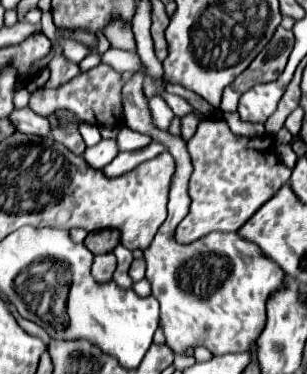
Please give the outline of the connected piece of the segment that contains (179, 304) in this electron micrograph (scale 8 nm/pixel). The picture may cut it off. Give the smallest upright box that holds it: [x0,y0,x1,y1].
[123,73,285,357]

